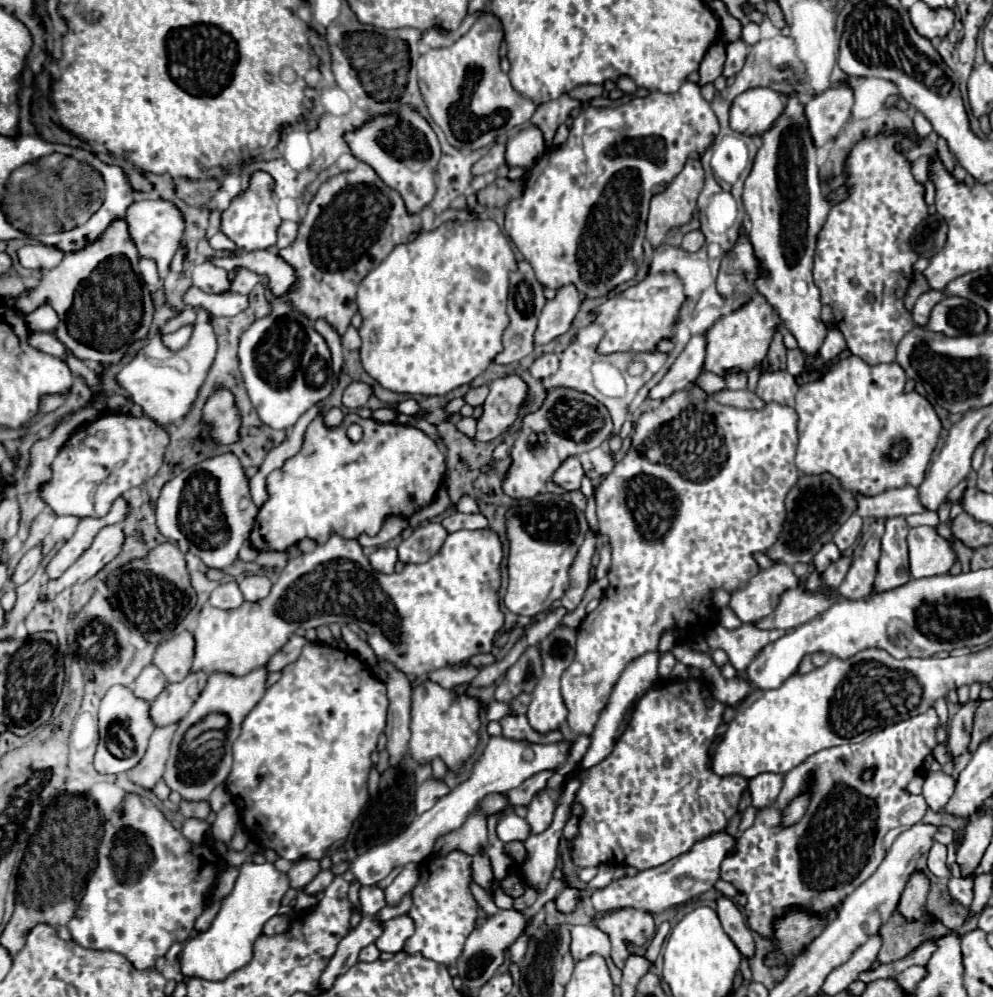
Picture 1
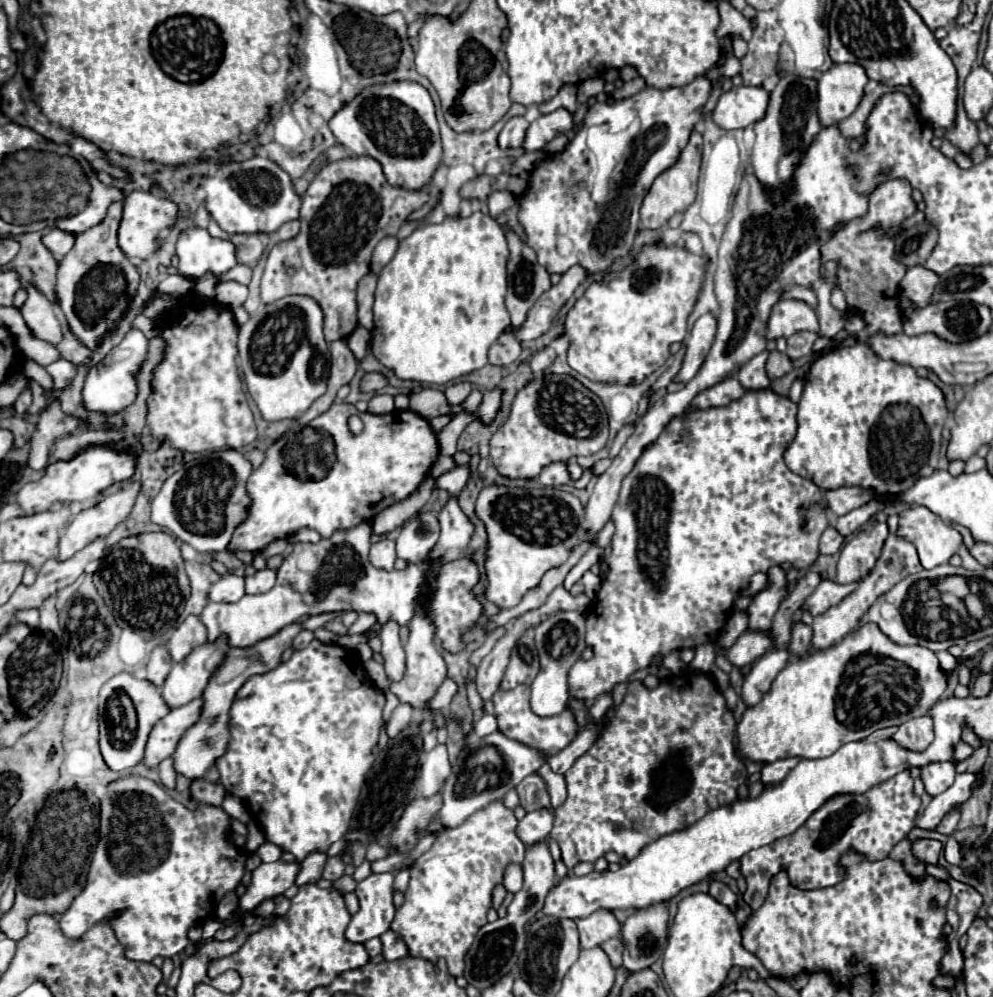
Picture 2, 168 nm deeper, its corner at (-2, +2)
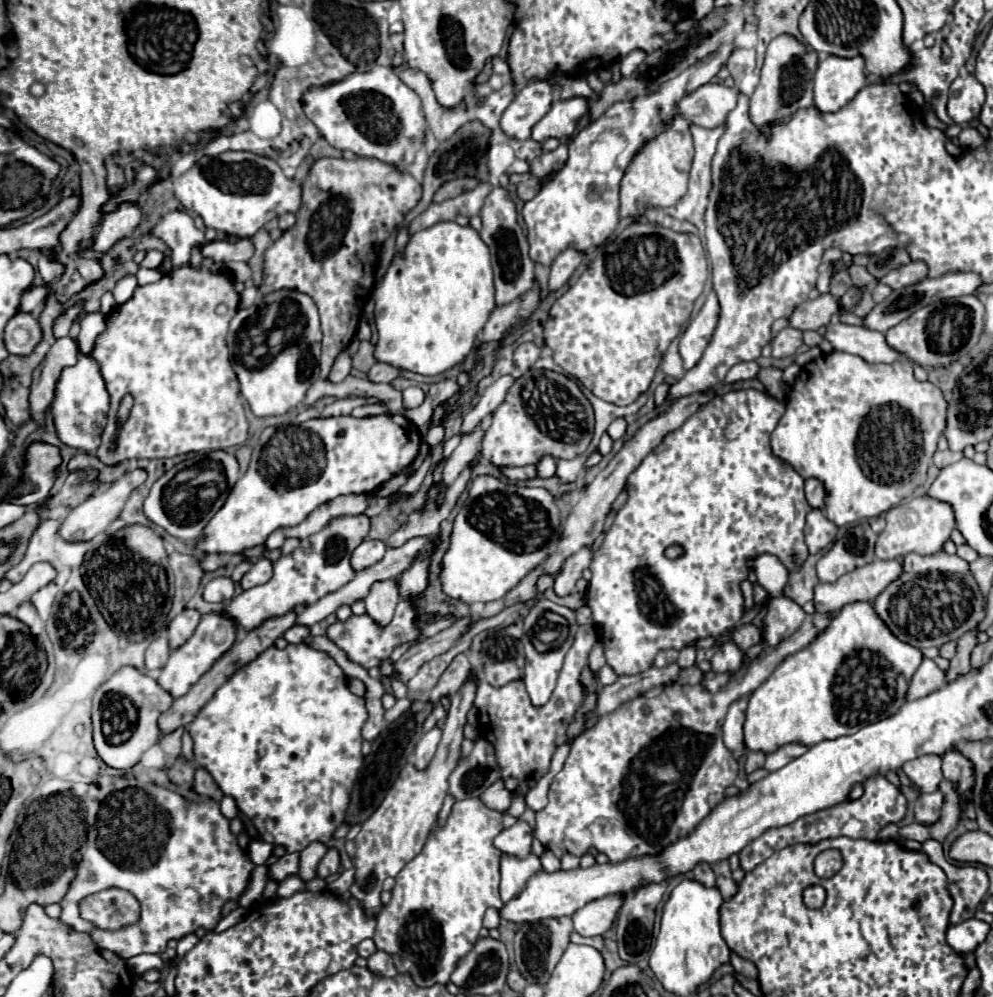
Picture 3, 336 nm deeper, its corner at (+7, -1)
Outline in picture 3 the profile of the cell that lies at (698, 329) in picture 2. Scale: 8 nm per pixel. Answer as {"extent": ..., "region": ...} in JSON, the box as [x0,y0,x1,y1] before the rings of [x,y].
{"extent":[679,293,719,371],"region":[[[711,293],[703,305],[703,309],[699,311],[699,315],[689,323],[689,327],[685,329],[685,333],[681,335],[679,341],[679,353],[683,357],[685,369],[689,371],[691,367],[697,365],[697,361],[701,359],[709,337],[715,331],[715,323],[719,317],[719,303],[715,299],[715,293]]]}

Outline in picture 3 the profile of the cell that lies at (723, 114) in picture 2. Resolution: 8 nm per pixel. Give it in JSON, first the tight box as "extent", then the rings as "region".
{"extent":[679,83,739,127],"region":[[[707,83],[679,103],[679,113],[699,127],[721,127],[737,107],[739,91],[723,83]]]}

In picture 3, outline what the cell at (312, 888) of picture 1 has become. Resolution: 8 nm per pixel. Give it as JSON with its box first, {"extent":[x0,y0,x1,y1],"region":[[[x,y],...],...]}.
{"extent":[317,849,339,879],"region":[[[329,849],[325,853],[325,857],[317,865],[317,877],[319,879],[327,879],[329,875],[333,875],[337,871],[339,871],[339,853],[335,849]]]}

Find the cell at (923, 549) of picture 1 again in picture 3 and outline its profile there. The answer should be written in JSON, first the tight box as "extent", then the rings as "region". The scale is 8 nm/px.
{"extent":[875,497,955,559],"region":[[[917,497],[907,503],[901,503],[885,513],[887,527],[877,539],[875,545],[875,555],[879,559],[895,559],[907,553],[917,553],[917,555],[935,555],[943,549],[943,543],[949,541],[951,531],[955,529],[955,517],[951,507],[947,503],[939,503],[937,499],[931,497]]]}

